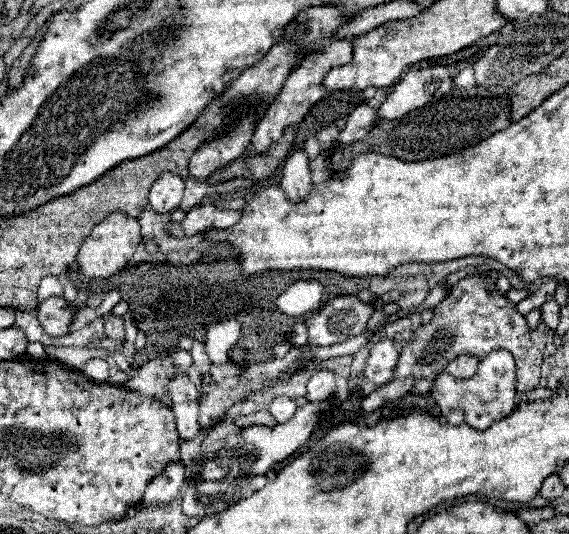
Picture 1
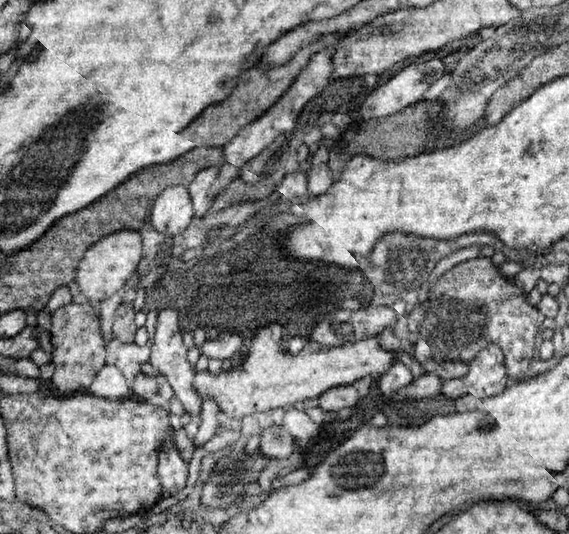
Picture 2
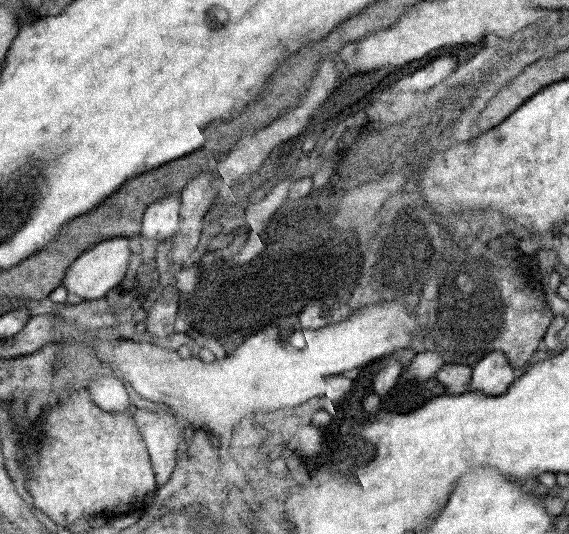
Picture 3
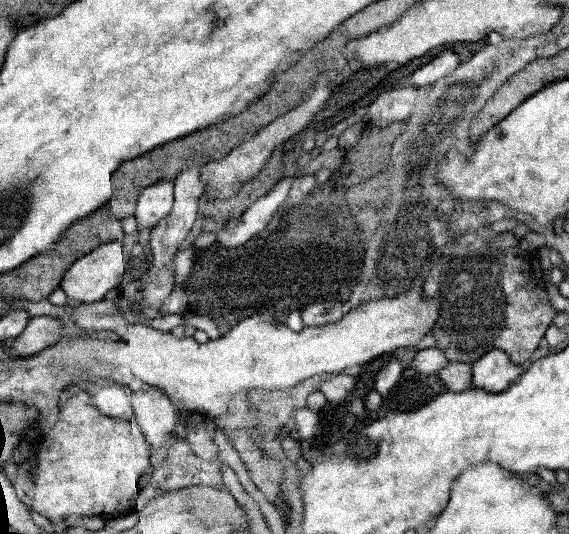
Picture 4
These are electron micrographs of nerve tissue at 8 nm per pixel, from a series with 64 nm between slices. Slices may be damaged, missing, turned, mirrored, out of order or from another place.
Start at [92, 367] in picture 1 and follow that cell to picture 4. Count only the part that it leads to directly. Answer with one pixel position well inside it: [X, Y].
[112, 400]

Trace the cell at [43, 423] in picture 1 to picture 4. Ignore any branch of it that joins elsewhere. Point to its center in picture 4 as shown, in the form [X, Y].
[89, 465]

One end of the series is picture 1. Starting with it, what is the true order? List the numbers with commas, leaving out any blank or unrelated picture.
1, 2, 3, 4

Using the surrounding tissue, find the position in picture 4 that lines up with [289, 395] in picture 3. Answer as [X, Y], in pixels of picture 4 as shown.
[284, 377]

